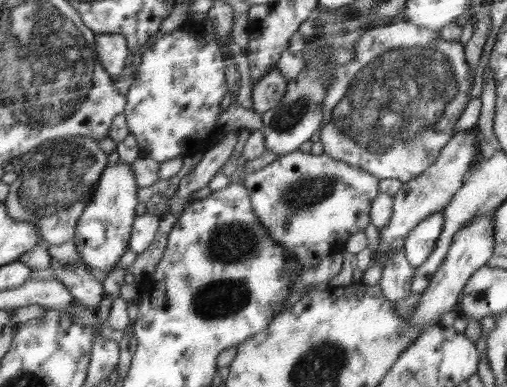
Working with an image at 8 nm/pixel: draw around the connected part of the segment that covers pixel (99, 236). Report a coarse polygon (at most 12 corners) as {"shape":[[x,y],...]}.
{"shape":[[115,163],[79,218],[79,259],[103,279],[127,252],[137,206]]}

